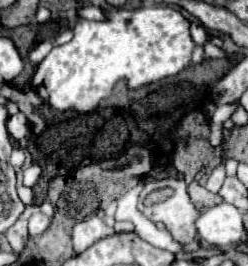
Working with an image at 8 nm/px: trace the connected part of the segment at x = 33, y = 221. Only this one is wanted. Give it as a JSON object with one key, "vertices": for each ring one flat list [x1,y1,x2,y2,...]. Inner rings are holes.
{"vertices":[[36,212,28,220,28,234,30,236,38,236,38,234,42,234,48,228,48,224,50,224,50,218,44,216,42,212]]}

